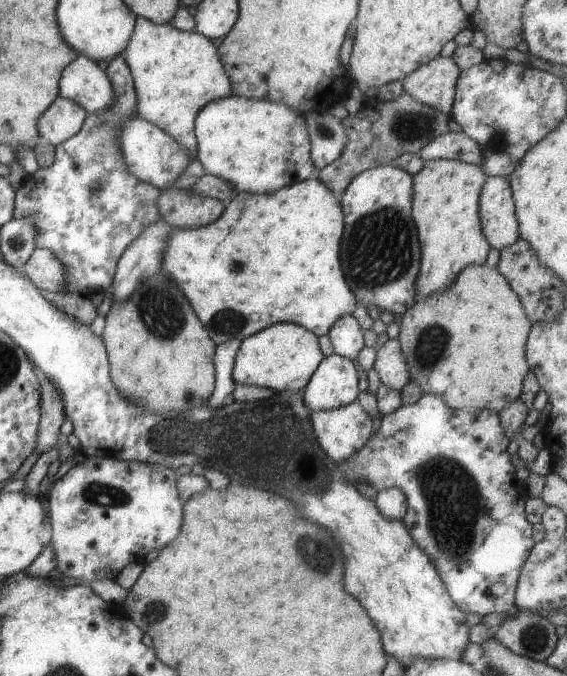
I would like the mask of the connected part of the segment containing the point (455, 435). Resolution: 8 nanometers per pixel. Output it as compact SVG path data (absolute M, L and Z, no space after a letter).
M425 393L421 395L417 402L410 405L400 404L397 410L394 410L391 414L383 415L377 432L371 435L356 453L336 463L336 469L340 471L347 483L355 484L357 480L363 479L364 482L376 488L397 487L403 492L406 496L406 513L401 520L404 527L413 542L432 560L433 566L436 568L449 596L453 599L454 604L459 607L459 610L465 614L473 612L473 614L483 616L490 612L511 612L514 608L514 592L517 588L521 566L523 566L530 550L534 547L534 542L531 539L532 525L527 522L524 510L524 504L529 495L526 492L526 484L514 477L516 470L511 465L510 455L506 450L508 442L509 440L503 432L496 412L489 409L450 409L442 398Z

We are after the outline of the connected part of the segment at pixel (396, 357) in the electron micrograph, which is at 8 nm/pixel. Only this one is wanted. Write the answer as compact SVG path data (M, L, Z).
M397 338L388 339L380 348L375 348L373 369L381 383L400 391L408 382L408 368L400 351Z

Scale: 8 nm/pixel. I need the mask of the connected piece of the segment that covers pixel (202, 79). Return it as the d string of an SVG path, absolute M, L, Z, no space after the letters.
M136 16L131 38L121 54L133 79L137 116L144 121L157 125L179 146L184 146L188 160L196 158L195 115L206 102L232 94L230 80L224 71L224 66L215 46L207 37L195 30L179 30L170 23L158 25L142 16Z

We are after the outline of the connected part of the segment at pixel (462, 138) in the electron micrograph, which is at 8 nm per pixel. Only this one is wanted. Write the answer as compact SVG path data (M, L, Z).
M447 131L440 134L437 138L427 142L416 153L423 161L444 158L476 166L482 164L480 146L463 131Z

